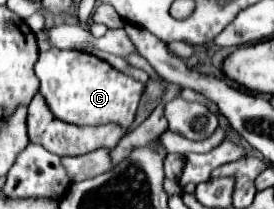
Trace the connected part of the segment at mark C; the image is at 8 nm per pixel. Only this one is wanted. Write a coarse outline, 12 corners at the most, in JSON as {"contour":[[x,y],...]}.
{"contour":[[83,51],[35,63],[57,119],[131,127],[143,83]]}

